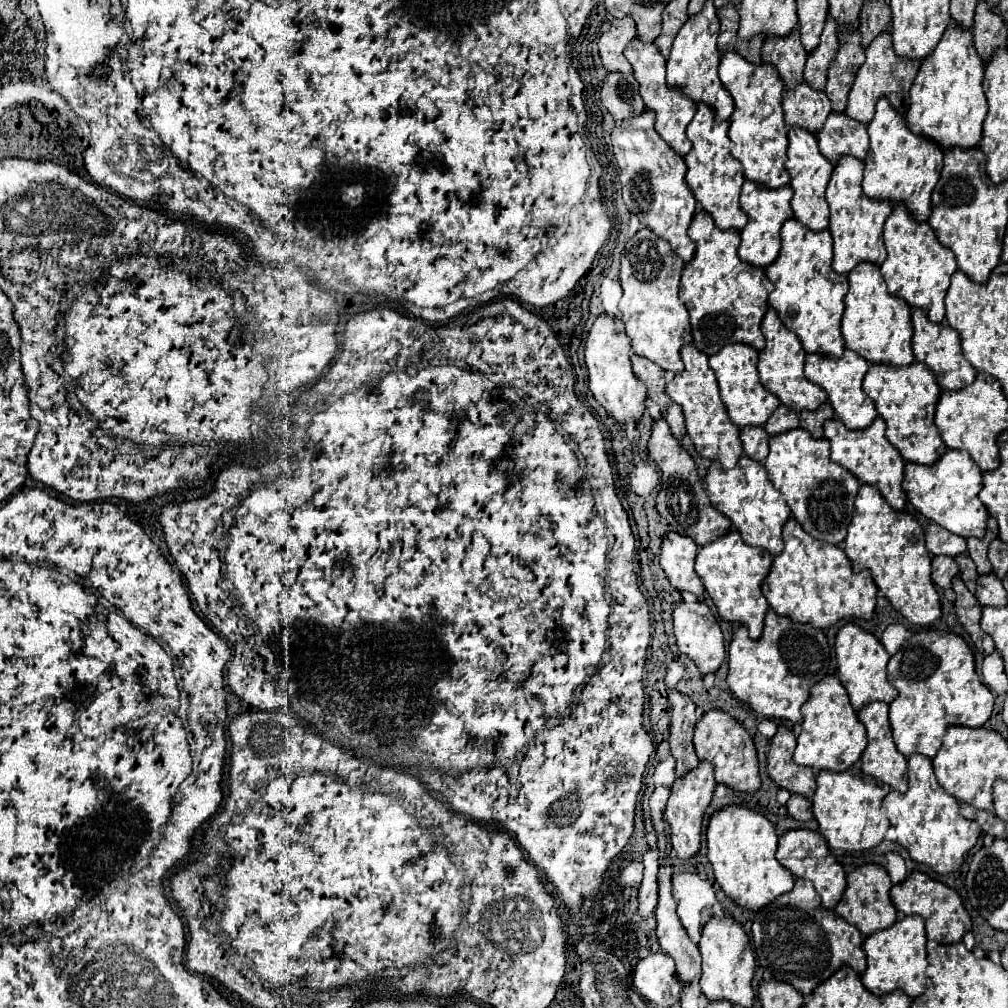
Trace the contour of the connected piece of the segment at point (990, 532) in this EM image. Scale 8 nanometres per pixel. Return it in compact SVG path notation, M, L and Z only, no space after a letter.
M989 518L989 522L987 522L987 536L967 538L967 552L973 558L979 574L989 574L991 572L991 564L989 564L989 558L987 558L987 546L995 538L997 538L997 522L993 518Z

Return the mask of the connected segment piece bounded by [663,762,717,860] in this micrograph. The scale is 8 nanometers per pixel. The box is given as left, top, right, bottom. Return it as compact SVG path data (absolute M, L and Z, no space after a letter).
M701 762L693 772L675 780L675 784L671 786L671 796L669 796L663 816L665 816L665 822L669 824L669 830L671 830L673 850L677 854L677 858L681 858L681 860L689 860L691 856L695 856L701 846L703 814L705 814L707 806L711 804L715 786L717 786L717 782L713 778L713 764L705 764L705 762Z

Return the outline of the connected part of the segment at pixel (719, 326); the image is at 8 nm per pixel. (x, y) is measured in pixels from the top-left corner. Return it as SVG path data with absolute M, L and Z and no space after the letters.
M697 212L689 236L697 242L695 258L685 266L681 276L681 300L689 308L693 326L693 344L707 356L713 356L723 346L747 344L755 350L765 348L765 338L761 334L761 320L767 312L769 290L773 284L765 278L765 270L745 264L737 256L739 232L719 230L705 212Z

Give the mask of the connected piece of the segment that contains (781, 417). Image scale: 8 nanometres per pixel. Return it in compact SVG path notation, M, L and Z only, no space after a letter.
M783 404L777 408L777 412L773 412L773 416L769 418L769 424L765 424L765 430L769 432L769 436L777 436L795 428L799 428L799 414Z

